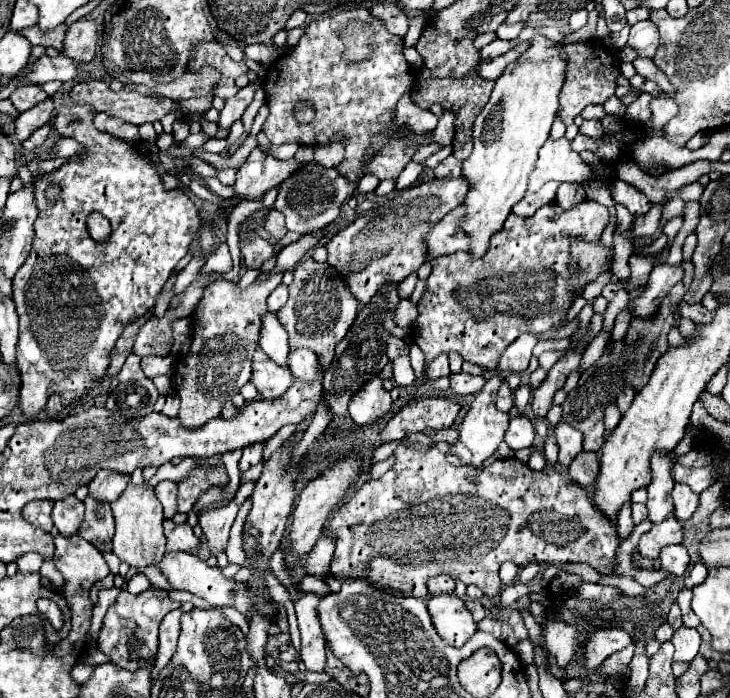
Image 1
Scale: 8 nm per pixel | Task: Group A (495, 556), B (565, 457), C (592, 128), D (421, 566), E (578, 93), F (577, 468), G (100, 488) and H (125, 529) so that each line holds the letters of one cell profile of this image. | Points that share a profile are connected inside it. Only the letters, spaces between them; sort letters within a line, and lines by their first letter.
A D
B
C
E
F
G
H

